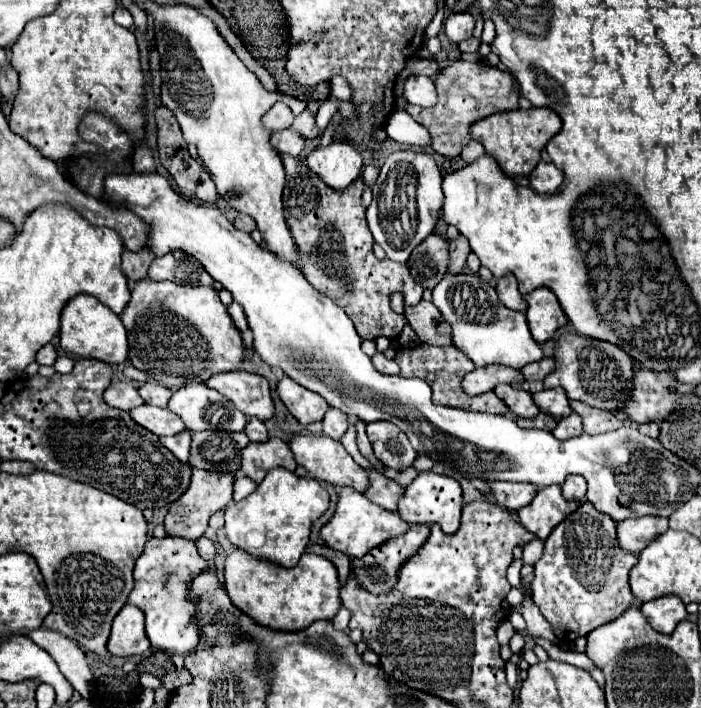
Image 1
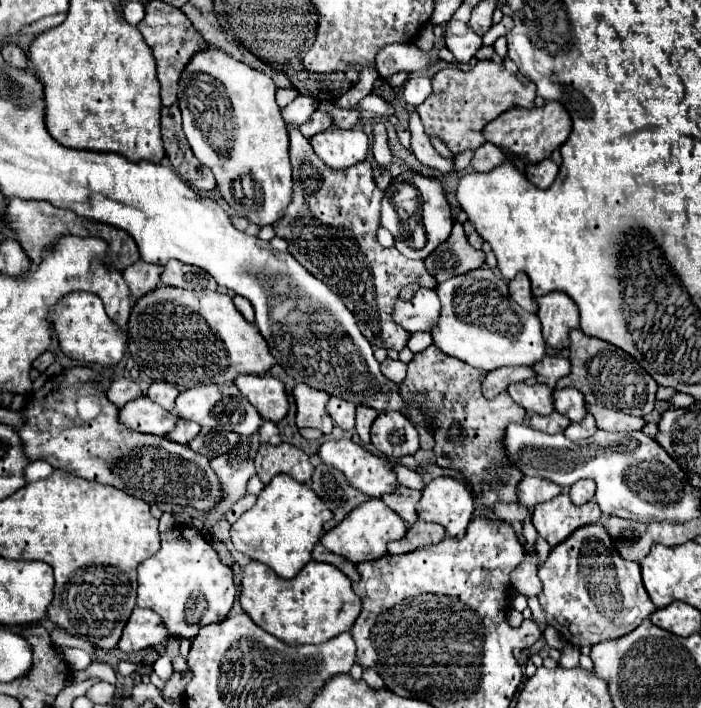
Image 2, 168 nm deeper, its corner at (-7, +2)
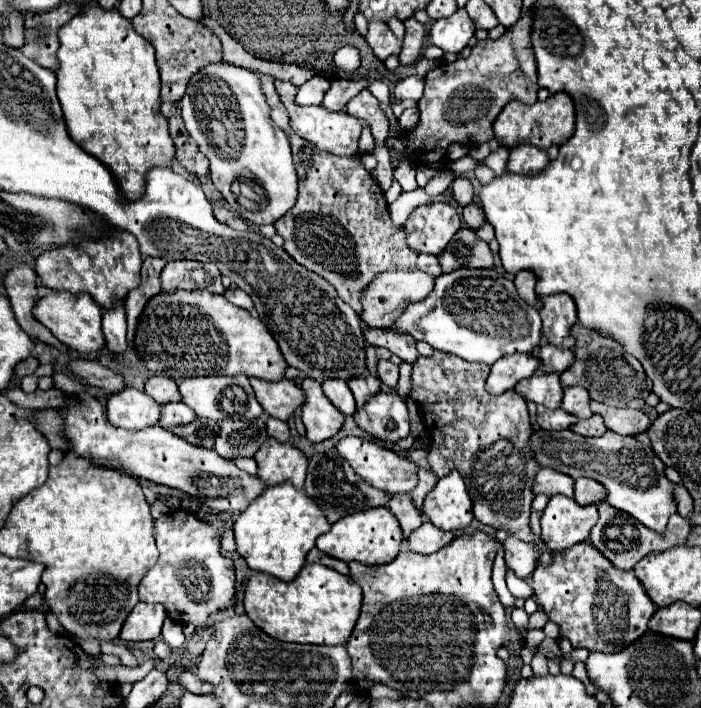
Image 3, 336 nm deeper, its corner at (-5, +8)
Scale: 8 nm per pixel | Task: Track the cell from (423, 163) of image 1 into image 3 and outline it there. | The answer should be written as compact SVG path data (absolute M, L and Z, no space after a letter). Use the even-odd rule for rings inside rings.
M448 202L416 208L404 224L406 242L416 252L438 256L460 230L460 216Z

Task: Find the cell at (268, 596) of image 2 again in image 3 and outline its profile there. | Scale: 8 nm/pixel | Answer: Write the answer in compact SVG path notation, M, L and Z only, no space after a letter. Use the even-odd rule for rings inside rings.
M306 564L294 582L282 584L280 580L264 574L252 574L246 592L244 608L248 618L268 636L282 642L298 644L346 644L352 634L362 606L362 590L348 576L320 564Z

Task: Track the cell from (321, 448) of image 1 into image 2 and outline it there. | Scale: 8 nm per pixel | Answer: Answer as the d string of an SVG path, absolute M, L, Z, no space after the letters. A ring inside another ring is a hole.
M348 438L330 440L330 442L320 444L318 456L320 456L320 460L322 460L326 466L334 466L336 470L340 470L340 472L346 476L346 480L350 480L350 486L354 486L356 490L360 490L360 492L366 494L366 496L376 496L376 498L380 498L382 494L394 492L394 488L398 486L398 480L396 480L396 476L394 476L390 464L388 464L388 460L370 454L370 452L364 450L360 444L354 444L354 442L348 440Z

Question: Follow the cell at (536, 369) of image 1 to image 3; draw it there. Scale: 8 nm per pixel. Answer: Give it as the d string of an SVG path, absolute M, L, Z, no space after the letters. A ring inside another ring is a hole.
M546 344L540 348L540 360L542 360L542 368L546 372L562 374L572 364L574 352L572 350L560 350L552 344Z

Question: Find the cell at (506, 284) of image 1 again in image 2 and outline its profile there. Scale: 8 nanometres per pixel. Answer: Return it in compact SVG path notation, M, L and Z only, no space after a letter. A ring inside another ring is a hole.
M518 272L516 278L510 280L508 288L510 288L510 296L512 296L524 310L528 310L528 312L538 312L538 304L536 304L536 300L534 300L532 292L530 292L530 280L528 280L528 276L526 276L524 272Z

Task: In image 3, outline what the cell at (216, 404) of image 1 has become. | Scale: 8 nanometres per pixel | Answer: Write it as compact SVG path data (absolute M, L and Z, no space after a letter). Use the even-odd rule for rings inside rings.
M204 376L204 378L186 378L180 386L184 404L188 404L198 418L210 420L254 420L262 416L262 406L258 404L254 390L248 382L248 376Z

